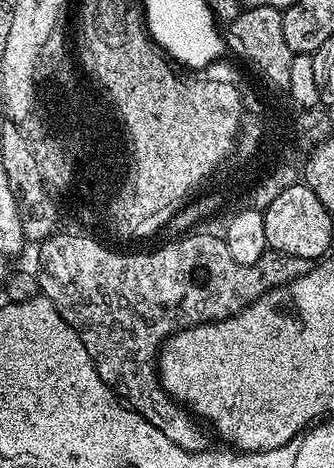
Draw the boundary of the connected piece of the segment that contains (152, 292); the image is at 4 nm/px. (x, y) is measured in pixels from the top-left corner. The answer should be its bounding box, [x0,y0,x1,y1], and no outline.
[36,233,314,451]

